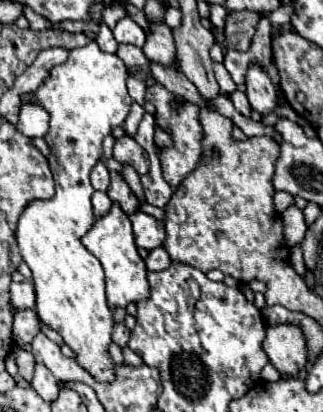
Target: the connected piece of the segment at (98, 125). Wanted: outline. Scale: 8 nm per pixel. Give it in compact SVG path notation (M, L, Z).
M92 40L90 44L70 50L68 60L64 64L58 64L50 70L50 80L46 80L34 94L36 102L44 106L50 112L50 132L44 138L52 150L52 156L48 158L50 170L54 174L56 184L56 196L52 200L34 200L26 206L18 220L16 240L20 248L20 256L32 270L32 280L36 288L36 312L44 326L56 330L64 344L72 348L76 354L76 362L90 372L98 382L112 382L116 376L116 364L110 356L110 344L112 344L112 330L114 330L114 316L112 308L108 306L106 292L104 292L104 270L94 254L86 250L86 246L80 242L80 238L92 228L94 214L92 214L92 184L90 184L90 172L100 160L102 154L102 140L116 128L122 126L126 116L130 114L130 106L134 100L128 94L126 88L128 70L124 62L116 54L106 54L98 48L98 44Z

